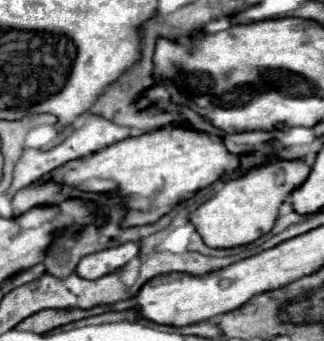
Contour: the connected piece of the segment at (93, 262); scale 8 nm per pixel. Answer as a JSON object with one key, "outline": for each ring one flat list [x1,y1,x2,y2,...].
{"outline":[[127,242,127,244,115,246,115,248,107,248,107,250,101,250,101,252,95,252,95,254,85,256,79,262,79,266,77,266,75,272,81,278,95,280,95,278,101,278,105,274,111,274,111,272,123,268,137,254,139,254,139,244]]}

